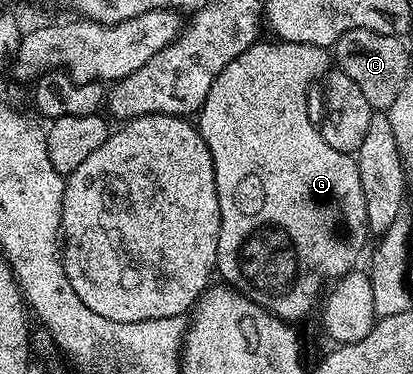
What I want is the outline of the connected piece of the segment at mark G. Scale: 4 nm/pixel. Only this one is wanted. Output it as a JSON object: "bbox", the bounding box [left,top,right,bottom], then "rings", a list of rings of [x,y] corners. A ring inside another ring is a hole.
{"bbox":[196,40,368,320],"rings":[[[259,40],[240,52],[212,80],[212,88],[208,88],[208,96],[196,115],[196,125],[212,156],[220,200],[216,270],[220,278],[222,274],[221,281],[277,318],[295,320],[304,317],[314,301],[316,306],[327,284],[357,267],[354,265],[366,246],[368,227],[357,161],[349,154],[336,152],[324,140],[315,119],[310,119],[310,85],[330,73],[331,51],[303,42],[270,41],[274,42]]]}

